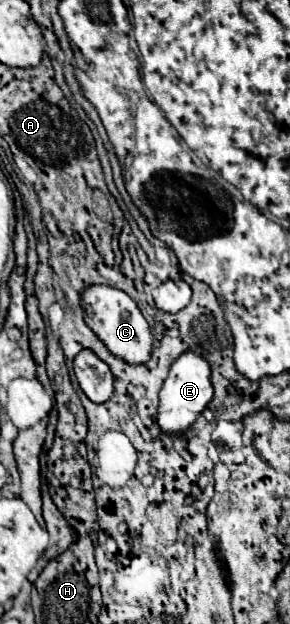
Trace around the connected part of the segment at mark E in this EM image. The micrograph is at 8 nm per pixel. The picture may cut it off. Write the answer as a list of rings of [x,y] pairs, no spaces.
[[[187,350],[173,362],[167,380],[163,382],[163,388],[159,392],[157,422],[165,432],[177,434],[195,422],[195,418],[203,412],[203,408],[211,402],[211,398],[213,398],[211,364],[203,356],[199,356],[199,352]]]

